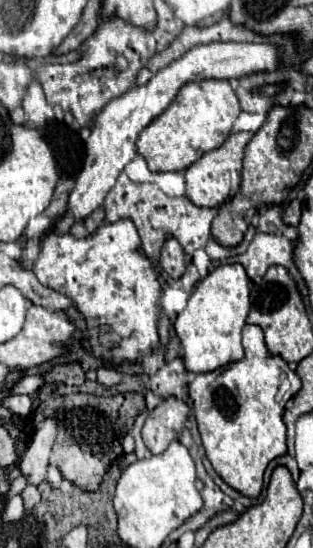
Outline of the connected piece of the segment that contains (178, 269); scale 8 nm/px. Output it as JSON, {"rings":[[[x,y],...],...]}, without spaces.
{"rings":[[[168,238],[164,242],[162,254],[160,254],[160,264],[162,264],[164,272],[168,274],[168,278],[178,280],[178,278],[184,276],[184,272],[186,272],[186,258],[184,258],[184,252],[182,252],[180,244],[174,238]]]}

